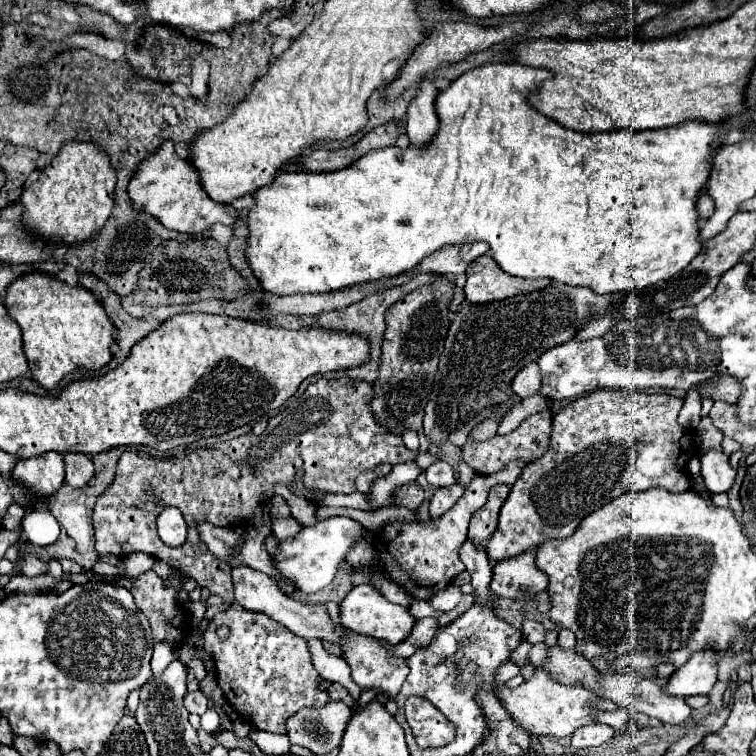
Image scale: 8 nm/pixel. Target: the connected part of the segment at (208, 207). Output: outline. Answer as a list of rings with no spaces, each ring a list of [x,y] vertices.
[[[165,140],[153,156],[139,164],[139,170],[129,182],[129,196],[137,208],[143,208],[159,218],[165,228],[191,236],[203,234],[217,222],[233,226],[239,220],[237,212],[229,212],[225,204],[219,204],[207,196],[203,184],[199,182],[199,172],[189,156],[181,156],[175,142],[169,140]]]

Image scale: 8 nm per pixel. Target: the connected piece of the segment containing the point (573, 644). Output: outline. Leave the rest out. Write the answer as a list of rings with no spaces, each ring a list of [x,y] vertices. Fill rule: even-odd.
[[[561,630],[559,632],[559,646],[563,650],[575,650],[577,652],[577,640],[575,640],[575,636],[569,630]]]

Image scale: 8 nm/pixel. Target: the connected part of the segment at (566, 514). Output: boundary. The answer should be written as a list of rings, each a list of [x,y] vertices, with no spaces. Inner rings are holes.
[[[597,390],[561,408],[553,418],[551,450],[539,462],[527,464],[517,482],[511,486],[511,494],[499,516],[499,528],[485,546],[489,560],[501,562],[527,550],[535,550],[547,540],[567,538],[577,530],[585,516],[629,490],[649,490],[653,486],[661,486],[669,492],[689,490],[689,474],[685,464],[697,454],[697,446],[695,436],[687,438],[687,430],[677,424],[681,406],[683,398],[667,392],[645,394],[633,390]],[[595,424],[611,440],[595,440]]]

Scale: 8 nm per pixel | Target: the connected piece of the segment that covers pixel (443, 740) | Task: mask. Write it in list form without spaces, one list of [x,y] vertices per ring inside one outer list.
[[[411,696],[405,702],[405,718],[421,748],[445,746],[455,738],[455,726],[421,696]]]

